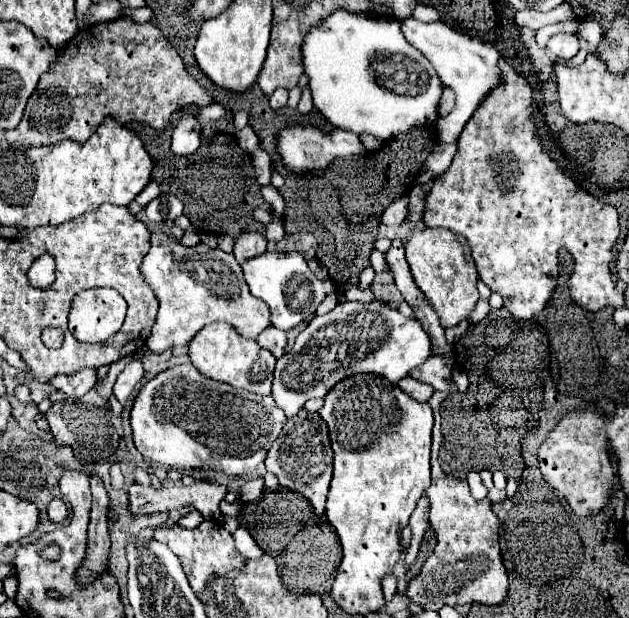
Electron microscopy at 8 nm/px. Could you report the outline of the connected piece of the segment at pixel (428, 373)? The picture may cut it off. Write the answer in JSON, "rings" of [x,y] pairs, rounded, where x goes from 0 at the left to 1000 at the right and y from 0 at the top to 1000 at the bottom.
{"rings":[[[684,574],[674,584],[674,591],[658,594],[652,600],[652,610],[687,623],[693,633],[712,633],[715,629],[715,597],[719,594],[709,587],[709,581]]]}

